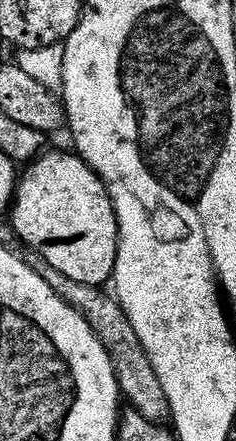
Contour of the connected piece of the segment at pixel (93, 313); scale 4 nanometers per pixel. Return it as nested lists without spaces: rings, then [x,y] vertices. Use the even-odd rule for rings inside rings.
[[[38,253],[32,254],[29,262],[31,268],[55,290],[56,296],[66,306],[68,303],[73,310],[83,314],[82,322],[98,337],[103,348],[107,350],[107,355],[111,359],[111,367],[115,370],[115,382],[119,384],[120,396],[126,402],[128,399],[135,406],[132,408],[142,415],[144,420],[151,421],[154,415],[166,416],[168,414],[167,398],[161,389],[161,381],[157,381],[157,373],[153,369],[141,341],[137,341],[137,333],[133,333],[133,325],[129,325],[129,317],[125,317],[119,300],[115,298],[114,294],[107,292],[106,295],[102,286],[73,281],[69,277],[65,277],[65,273],[53,269],[53,265],[45,262]]]

